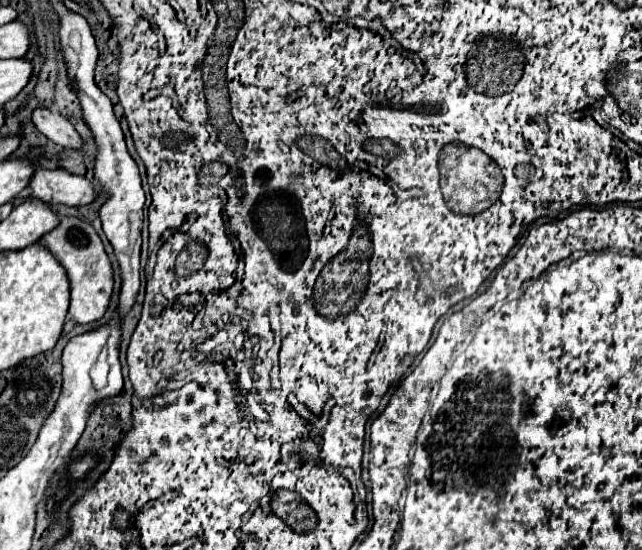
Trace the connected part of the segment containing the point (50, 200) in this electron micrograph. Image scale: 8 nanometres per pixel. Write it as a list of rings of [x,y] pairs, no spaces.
[[[37,168],[29,180],[31,196],[35,200],[43,200],[47,204],[67,204],[67,206],[81,206],[89,204],[95,198],[93,186],[83,176],[69,174],[67,170],[55,168]]]

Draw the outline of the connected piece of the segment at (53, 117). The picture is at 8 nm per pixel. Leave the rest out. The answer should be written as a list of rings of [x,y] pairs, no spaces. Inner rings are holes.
[[[39,106],[33,110],[31,120],[33,120],[35,128],[41,134],[45,134],[51,142],[65,146],[65,148],[81,148],[83,146],[73,124],[65,116],[61,116],[59,112],[51,112],[51,110]]]

